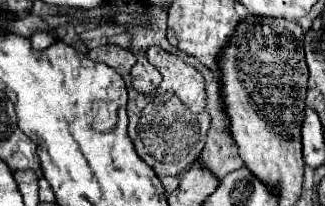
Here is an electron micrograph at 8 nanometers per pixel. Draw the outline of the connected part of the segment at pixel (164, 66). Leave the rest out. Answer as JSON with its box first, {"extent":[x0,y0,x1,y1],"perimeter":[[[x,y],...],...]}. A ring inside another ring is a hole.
{"extent":[89,45,211,177],"perimeter":[[[105,45],[105,47],[91,49],[89,53],[93,53],[93,57],[97,57],[95,61],[103,61],[111,69],[115,69],[127,85],[129,137],[135,145],[137,155],[149,167],[153,167],[159,177],[179,175],[183,169],[189,169],[205,145],[205,135],[207,135],[207,129],[211,123],[211,119],[205,111],[205,83],[203,83],[201,73],[197,73],[191,65],[183,63],[181,59],[177,59],[175,55],[167,53],[161,47],[149,47],[147,61],[161,73],[163,81],[155,91],[141,95],[133,89],[133,85],[129,81],[129,69],[137,61],[131,51],[115,47],[115,45]]]}

